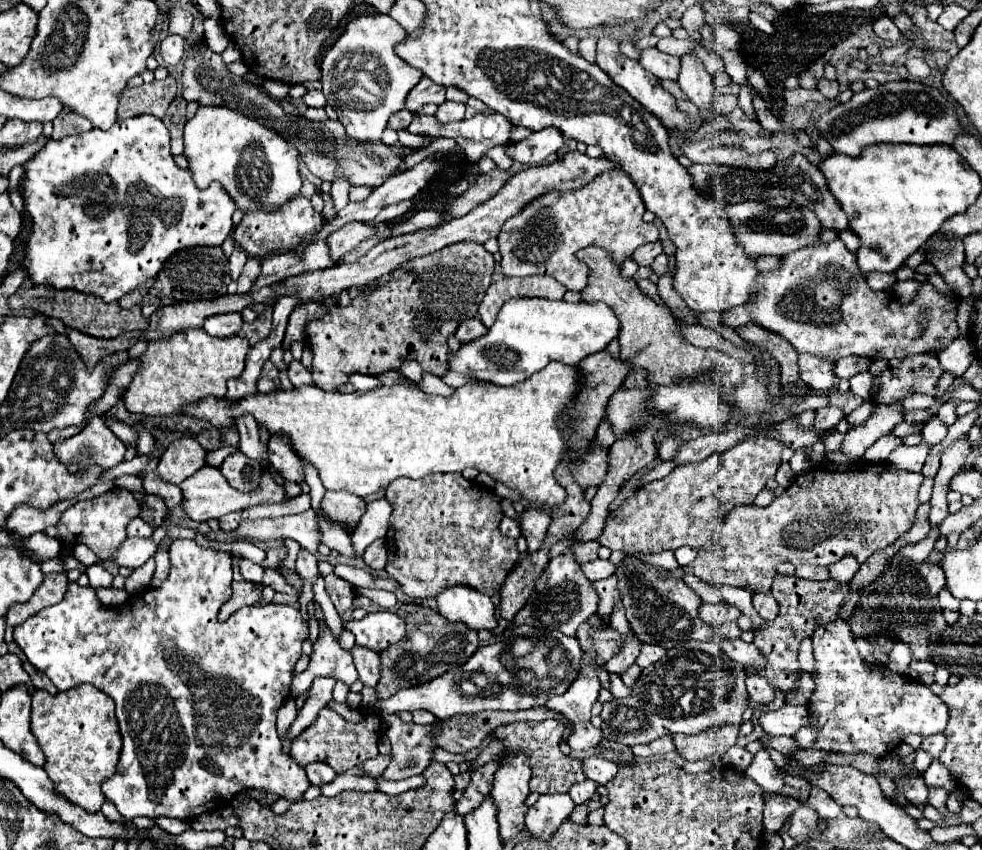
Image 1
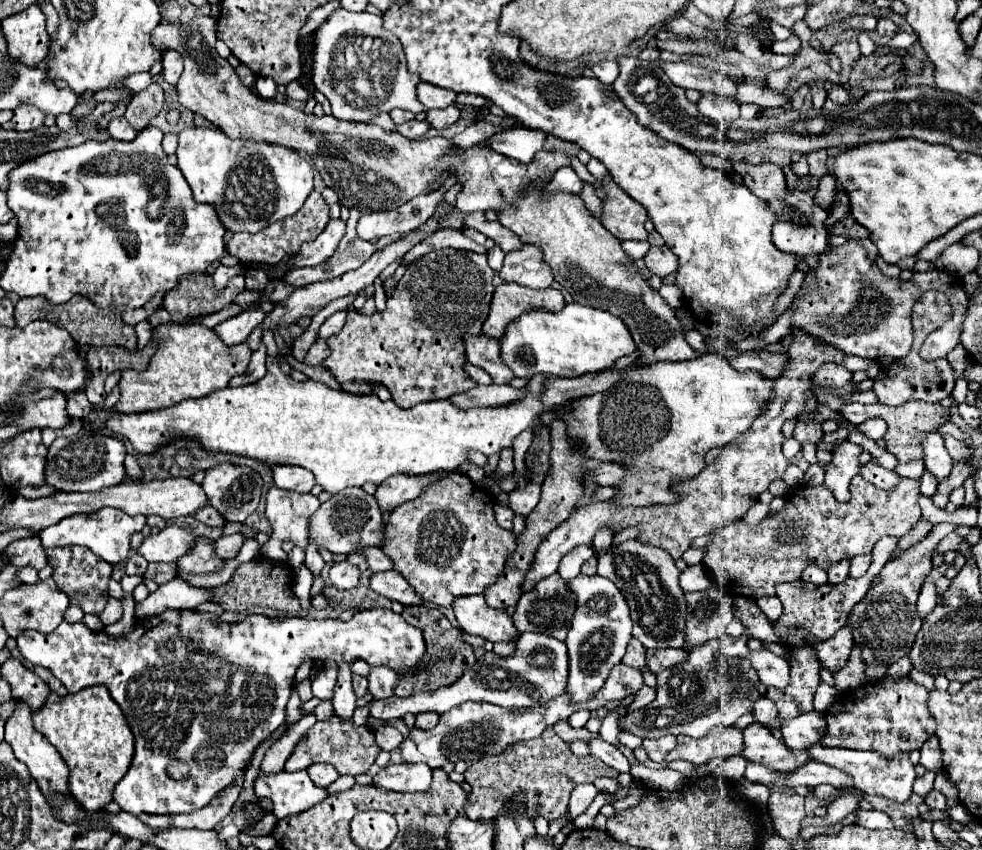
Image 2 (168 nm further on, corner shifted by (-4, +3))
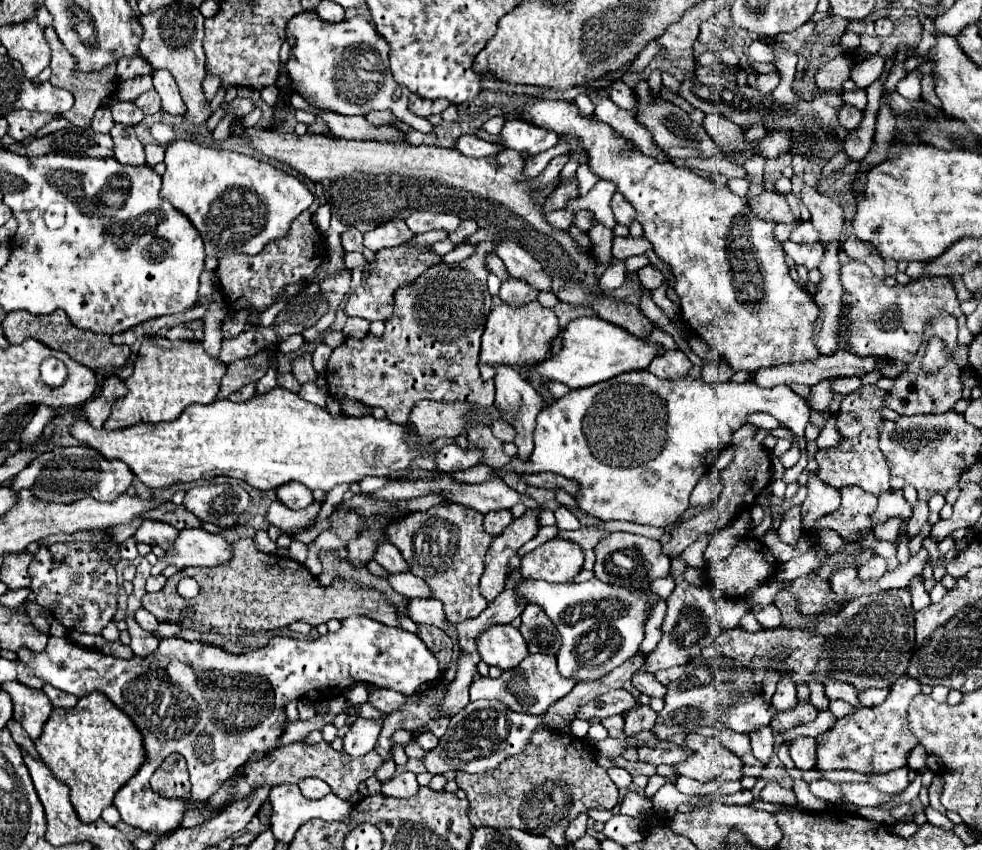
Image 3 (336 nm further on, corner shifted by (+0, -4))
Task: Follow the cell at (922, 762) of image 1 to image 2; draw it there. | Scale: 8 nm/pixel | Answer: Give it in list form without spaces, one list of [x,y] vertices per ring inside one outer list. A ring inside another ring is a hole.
[[[926,771],[920,779],[914,781],[914,793],[920,797],[926,797],[932,791],[932,783],[934,783],[934,773]]]

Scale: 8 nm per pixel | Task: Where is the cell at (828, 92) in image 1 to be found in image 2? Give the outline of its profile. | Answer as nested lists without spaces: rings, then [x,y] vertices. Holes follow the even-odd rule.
[[[834,85],[828,97],[830,97],[836,105],[848,105],[848,103],[850,103],[850,93],[848,93],[844,87],[840,87],[840,85]]]

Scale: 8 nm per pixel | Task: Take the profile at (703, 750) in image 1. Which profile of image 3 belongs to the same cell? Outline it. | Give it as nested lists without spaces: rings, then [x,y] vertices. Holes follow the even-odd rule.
[[[688,734],[686,740],[680,744],[682,748],[692,750],[692,754],[674,766],[676,774],[700,780],[700,782],[710,782],[716,776],[720,776],[726,768],[740,770],[742,762],[738,756],[734,756],[728,748],[720,744],[718,738],[712,736],[700,736],[700,734]]]

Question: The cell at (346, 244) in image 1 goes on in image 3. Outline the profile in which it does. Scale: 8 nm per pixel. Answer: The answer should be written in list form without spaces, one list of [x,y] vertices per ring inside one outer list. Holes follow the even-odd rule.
[[[390,220],[370,232],[364,234],[364,246],[370,248],[372,252],[378,252],[382,248],[394,248],[410,240],[414,232],[406,226],[404,220]]]

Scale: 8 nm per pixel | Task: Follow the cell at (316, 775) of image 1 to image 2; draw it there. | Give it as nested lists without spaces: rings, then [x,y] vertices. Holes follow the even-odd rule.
[[[314,763],[310,765],[310,769],[306,769],[310,779],[318,785],[318,787],[330,787],[336,779],[338,779],[338,773],[332,765],[326,765],[326,763]]]

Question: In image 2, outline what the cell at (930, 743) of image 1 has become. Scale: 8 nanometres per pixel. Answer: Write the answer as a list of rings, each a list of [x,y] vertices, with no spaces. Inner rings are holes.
[[[934,735],[928,737],[928,741],[920,749],[920,765],[924,765],[928,771],[934,771],[934,773],[942,769],[942,751]]]

